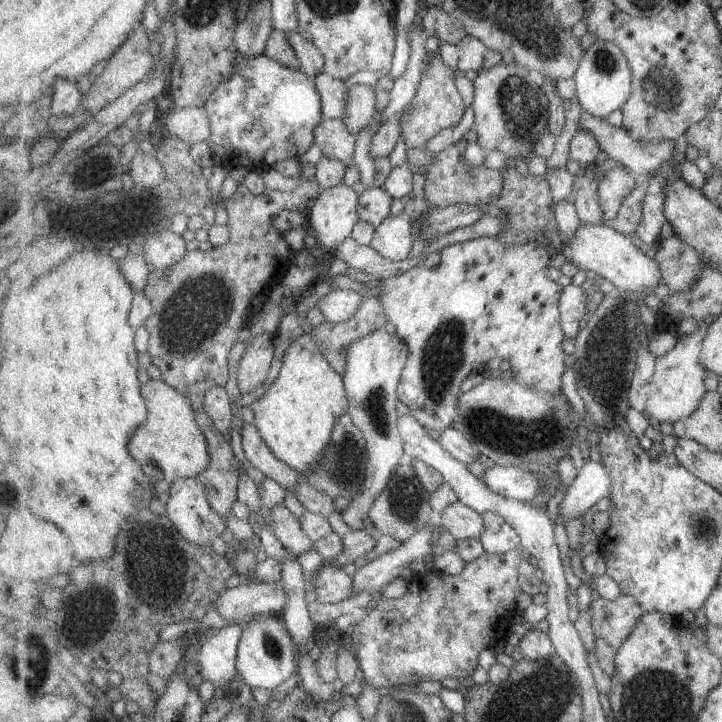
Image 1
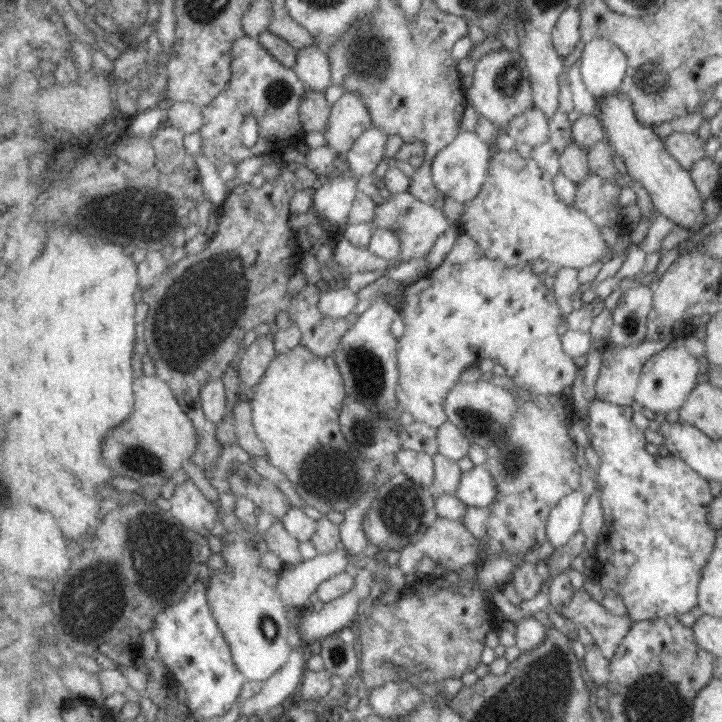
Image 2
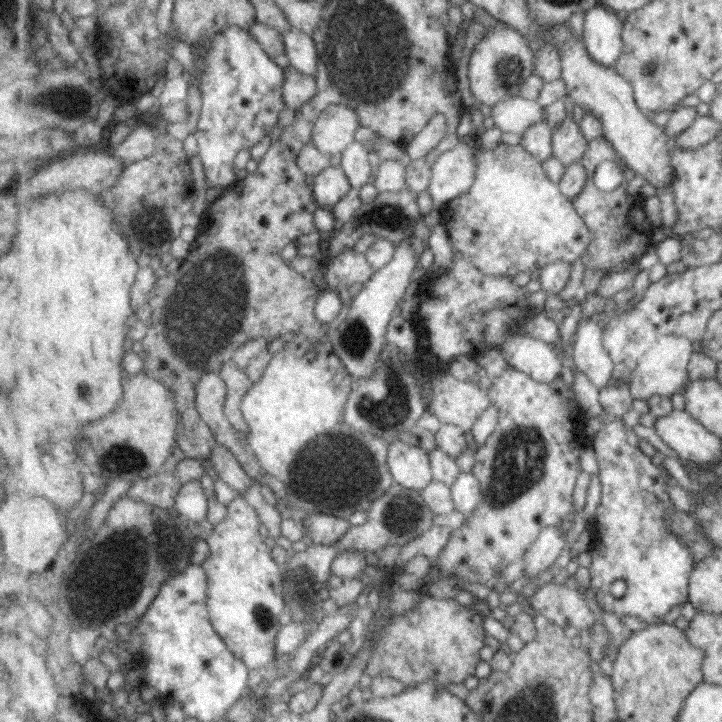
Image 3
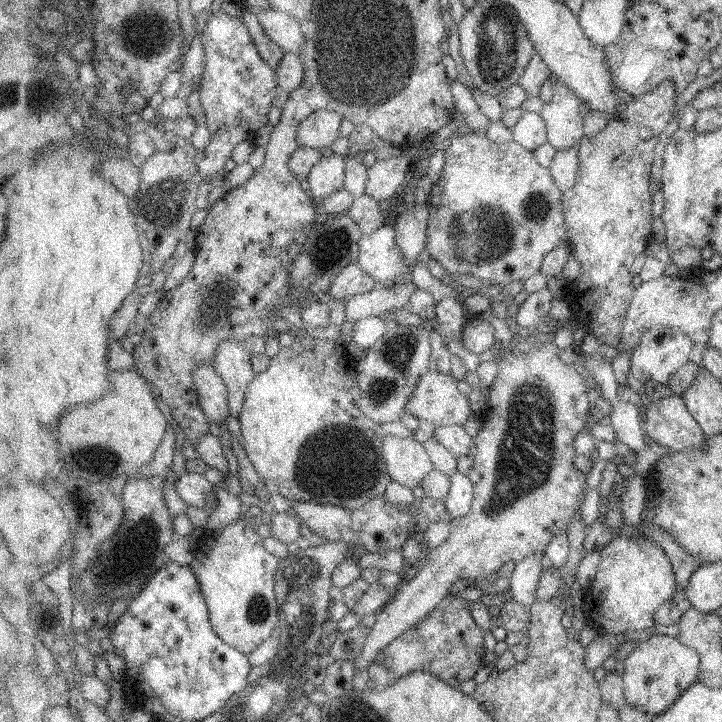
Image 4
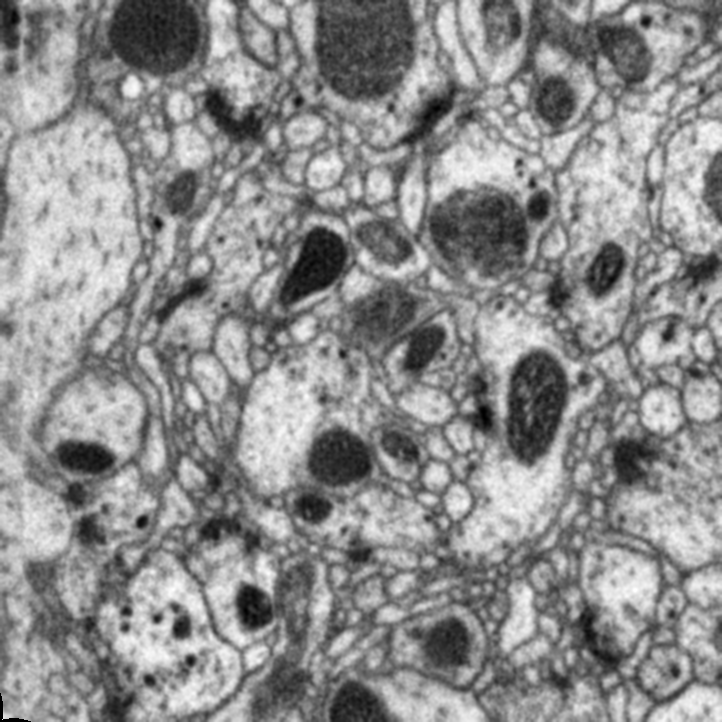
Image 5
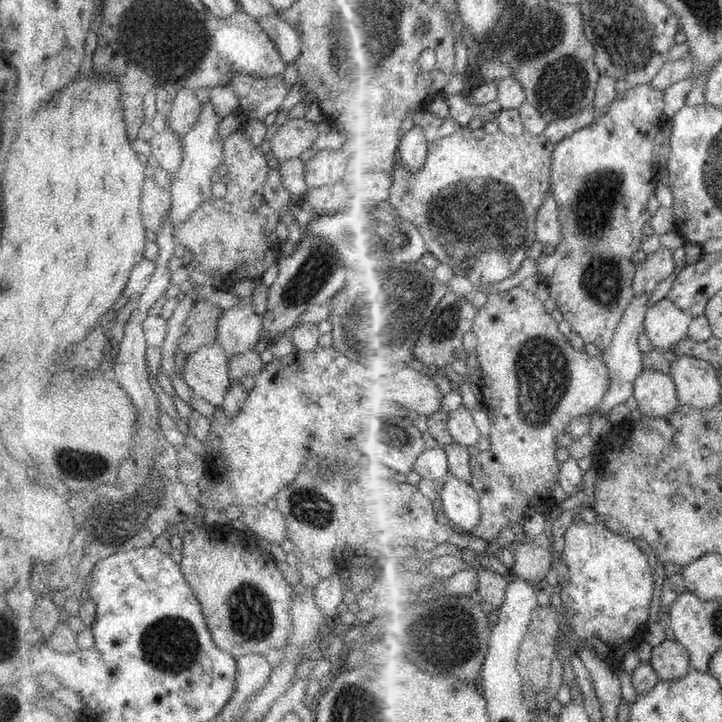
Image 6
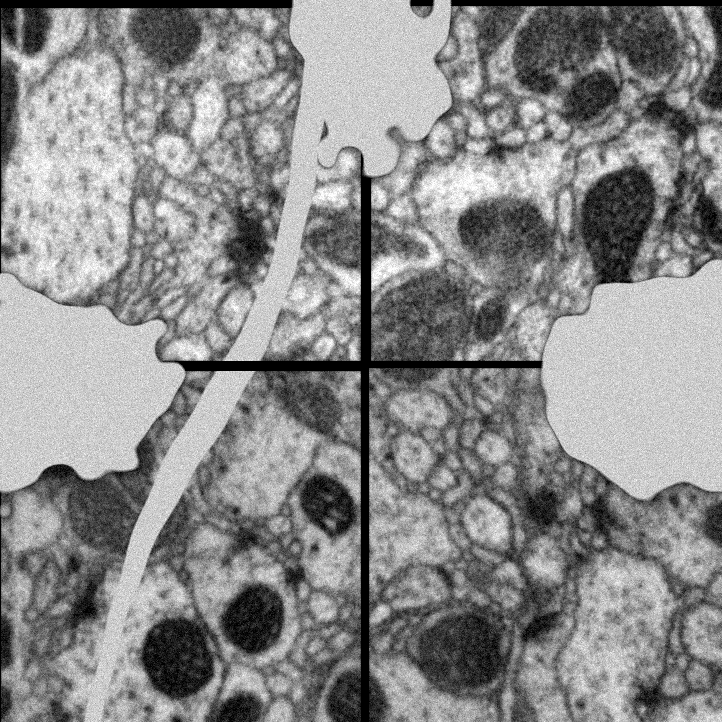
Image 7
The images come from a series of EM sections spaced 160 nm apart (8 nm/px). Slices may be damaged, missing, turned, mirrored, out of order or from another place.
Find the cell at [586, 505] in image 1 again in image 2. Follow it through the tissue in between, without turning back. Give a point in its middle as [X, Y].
[565, 521]

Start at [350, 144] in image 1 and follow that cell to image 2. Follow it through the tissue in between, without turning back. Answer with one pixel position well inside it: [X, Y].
[316, 112]

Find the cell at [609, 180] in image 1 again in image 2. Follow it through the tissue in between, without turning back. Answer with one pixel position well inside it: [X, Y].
[598, 199]

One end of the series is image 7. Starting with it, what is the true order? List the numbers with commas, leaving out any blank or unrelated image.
7, 6, 5, 4, 3, 2, 1

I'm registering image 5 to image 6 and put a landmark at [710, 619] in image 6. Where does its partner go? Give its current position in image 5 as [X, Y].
[711, 626]

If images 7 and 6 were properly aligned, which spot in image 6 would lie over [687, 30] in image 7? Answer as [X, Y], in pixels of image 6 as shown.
[665, 14]

